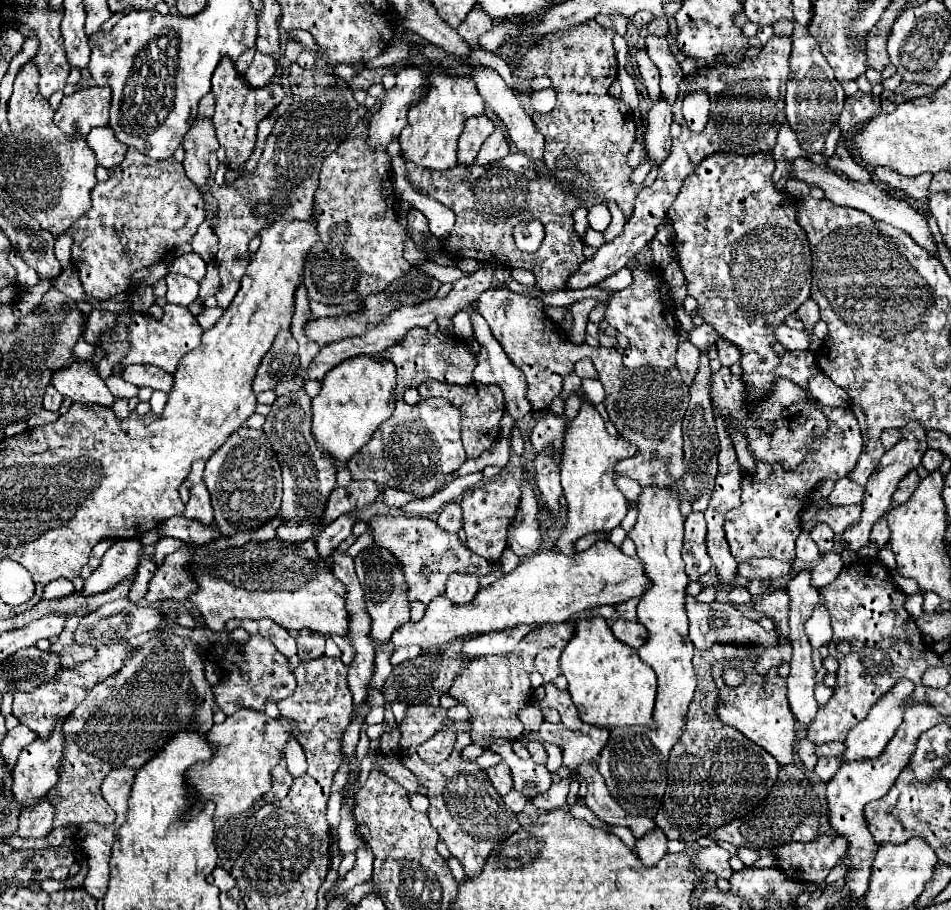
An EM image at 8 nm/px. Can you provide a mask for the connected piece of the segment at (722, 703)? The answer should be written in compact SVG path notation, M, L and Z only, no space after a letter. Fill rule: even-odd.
M771 669L767 675L767 687L763 689L763 681L745 683L739 689L717 689L717 705L715 713L721 719L721 723L735 727L741 731L747 739L763 747L767 753L771 753L779 765L789 765L793 759L793 743L797 729L793 723L793 715L789 711L787 695L785 695L785 681L779 677L777 669Z

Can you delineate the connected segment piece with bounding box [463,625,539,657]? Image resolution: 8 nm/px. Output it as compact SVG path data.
M517 625L503 631L491 631L485 635L479 635L475 639L465 641L463 651L467 657L479 657L479 655L505 655L513 651L513 647L531 631L539 629L539 625Z

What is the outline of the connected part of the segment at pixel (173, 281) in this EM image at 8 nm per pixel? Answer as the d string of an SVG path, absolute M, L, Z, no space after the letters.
M169 273L167 277L167 303L175 303L175 305L191 305L195 299L197 299L197 293L199 293L199 283L185 277L185 275L175 275L175 273Z

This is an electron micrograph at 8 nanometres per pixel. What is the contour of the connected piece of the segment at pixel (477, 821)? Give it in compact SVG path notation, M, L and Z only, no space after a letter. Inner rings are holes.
M413 705L407 707L405 719L399 725L401 739L399 739L399 755L405 763L405 767L419 779L421 785L427 787L427 799L429 799L429 809L427 817L431 825L437 829L439 837L447 843L449 851L453 857L459 859L463 865L463 871L473 877L481 873L481 867L485 865L485 859L489 857L489 851L513 835L519 829L517 815L505 805L501 795L495 791L493 783L489 781L487 773L473 761L465 761L461 757L461 751L471 745L471 724L468 721L453 721L459 732L455 749L449 759L445 759L439 765L427 765L425 761L419 759L417 747L427 739L433 737L433 733L443 725L444 722L452 722L446 716L439 713L439 707L427 707L427 705Z

